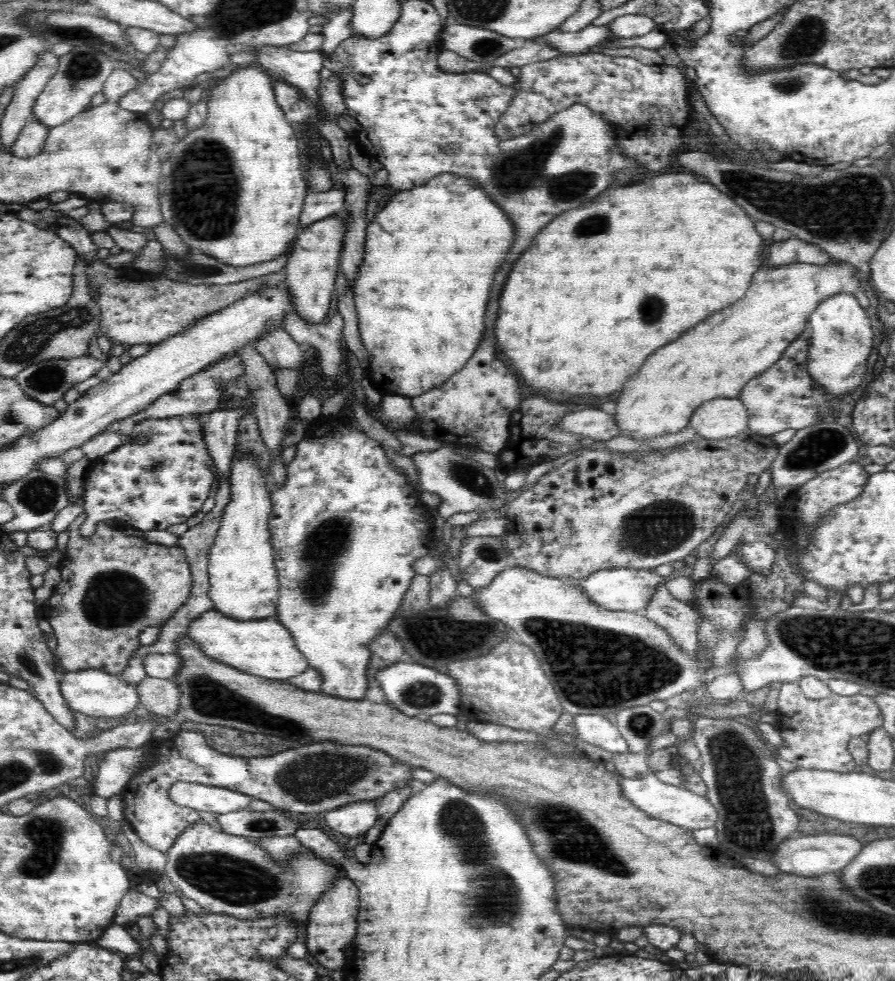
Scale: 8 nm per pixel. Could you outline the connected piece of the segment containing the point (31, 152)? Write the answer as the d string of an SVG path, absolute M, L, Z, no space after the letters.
M32 117L20 130L10 152L19 158L36 156L42 152L50 128Z

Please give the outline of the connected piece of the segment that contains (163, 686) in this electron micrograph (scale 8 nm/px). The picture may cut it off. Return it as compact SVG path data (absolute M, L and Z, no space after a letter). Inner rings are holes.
M147 675L137 685L140 705L156 716L175 716L180 708L180 687L170 679Z

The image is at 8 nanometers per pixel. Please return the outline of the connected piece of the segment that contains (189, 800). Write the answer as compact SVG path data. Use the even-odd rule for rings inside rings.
M176 782L170 788L170 800L194 810L224 814L248 810L255 798L221 786L208 786L194 782Z

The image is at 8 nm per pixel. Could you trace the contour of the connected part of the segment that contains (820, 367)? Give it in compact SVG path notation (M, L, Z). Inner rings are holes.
M838 293L825 298L809 314L808 373L827 391L827 396L849 396L862 384L868 356L874 346L872 325L866 309L852 293Z

